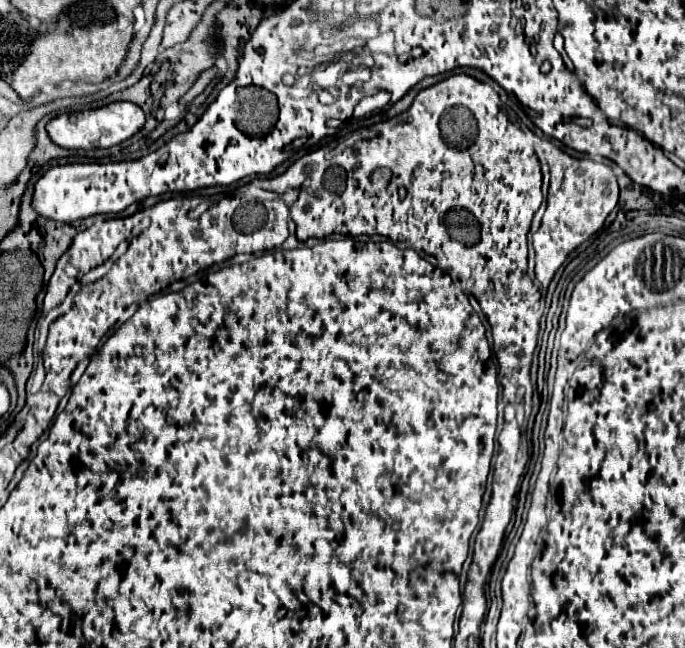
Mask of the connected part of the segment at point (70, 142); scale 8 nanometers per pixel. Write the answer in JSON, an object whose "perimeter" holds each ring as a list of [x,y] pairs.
{"perimeter":[[[120,101],[120,103],[110,103],[100,109],[90,109],[90,111],[78,111],[78,113],[64,113],[54,117],[48,125],[46,131],[50,139],[66,149],[98,149],[98,147],[112,147],[118,145],[126,139],[130,139],[134,133],[138,133],[146,119],[144,111],[136,103]]]}

